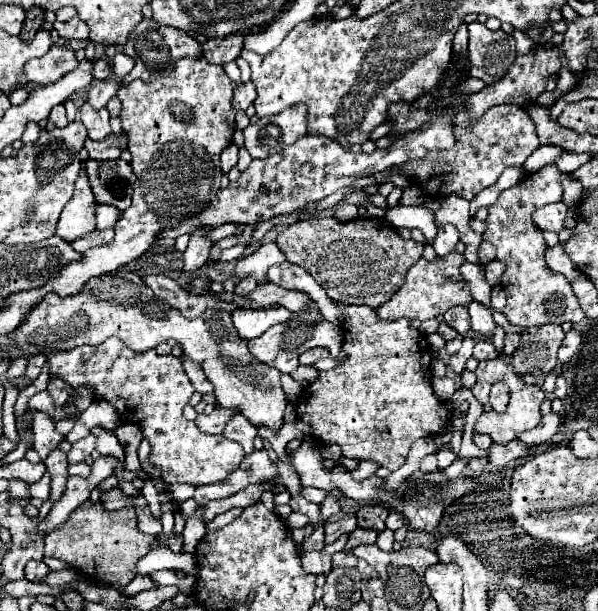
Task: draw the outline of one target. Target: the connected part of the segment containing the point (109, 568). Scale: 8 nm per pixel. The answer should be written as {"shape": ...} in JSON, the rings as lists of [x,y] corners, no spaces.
{"shape":[[[85,501],[69,515],[61,527],[45,537],[45,557],[67,561],[91,581],[107,581],[113,587],[121,587],[137,575],[133,565],[139,557],[147,555],[153,541],[155,535],[143,535],[137,529],[137,515],[133,509],[109,513],[101,509],[99,503]]]}

